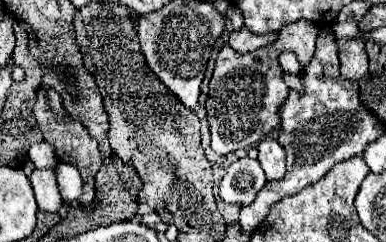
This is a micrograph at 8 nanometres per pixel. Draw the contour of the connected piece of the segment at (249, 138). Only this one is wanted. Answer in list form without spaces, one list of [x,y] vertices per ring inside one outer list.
[[[299,20],[295,24],[285,26],[279,32],[275,42],[263,48],[257,48],[249,54],[237,54],[229,46],[225,46],[219,52],[217,62],[215,62],[215,72],[209,84],[209,96],[207,96],[207,120],[209,120],[209,130],[211,130],[211,148],[217,156],[227,156],[239,148],[255,146],[273,128],[279,128],[281,118],[277,110],[287,96],[287,86],[283,80],[283,70],[277,64],[277,58],[281,52],[289,50],[287,30],[291,28],[305,28],[307,52],[313,54],[319,26],[309,20]]]

